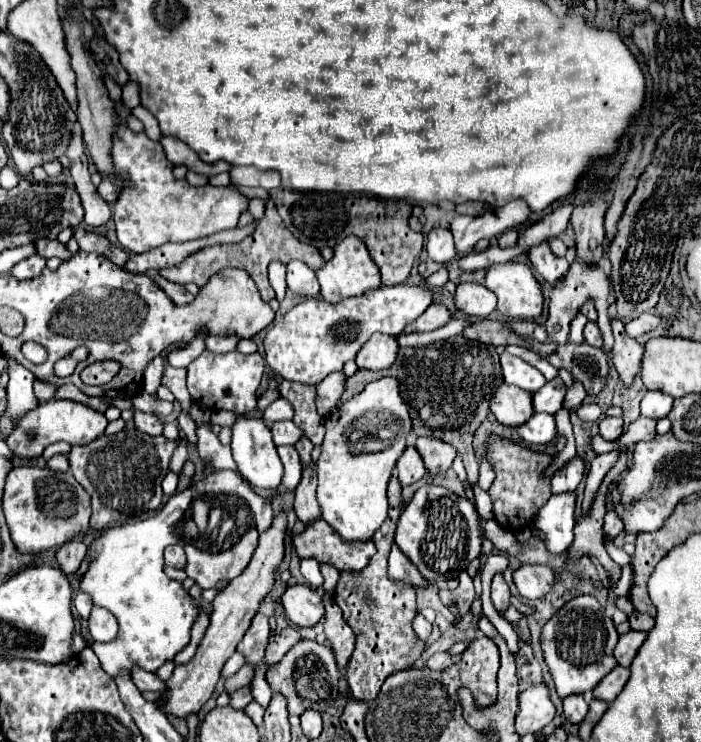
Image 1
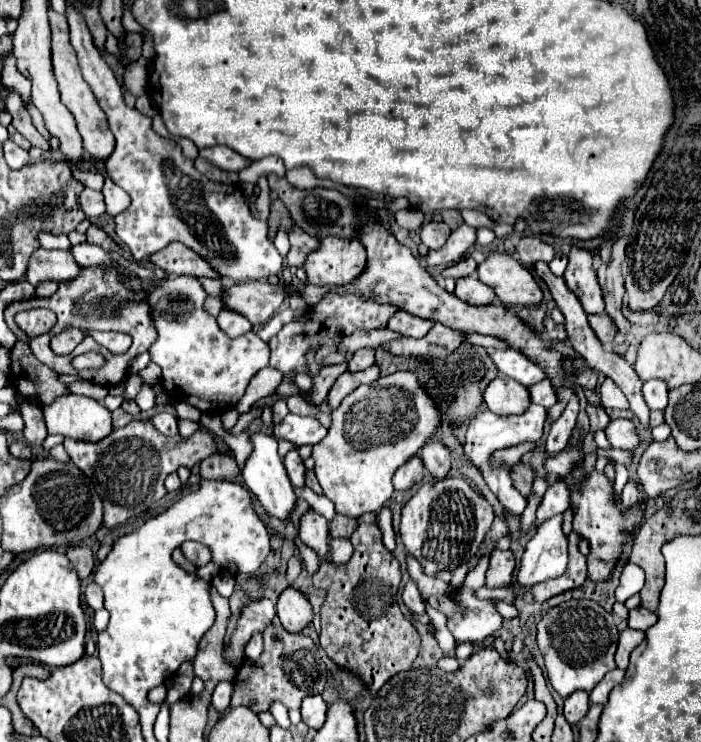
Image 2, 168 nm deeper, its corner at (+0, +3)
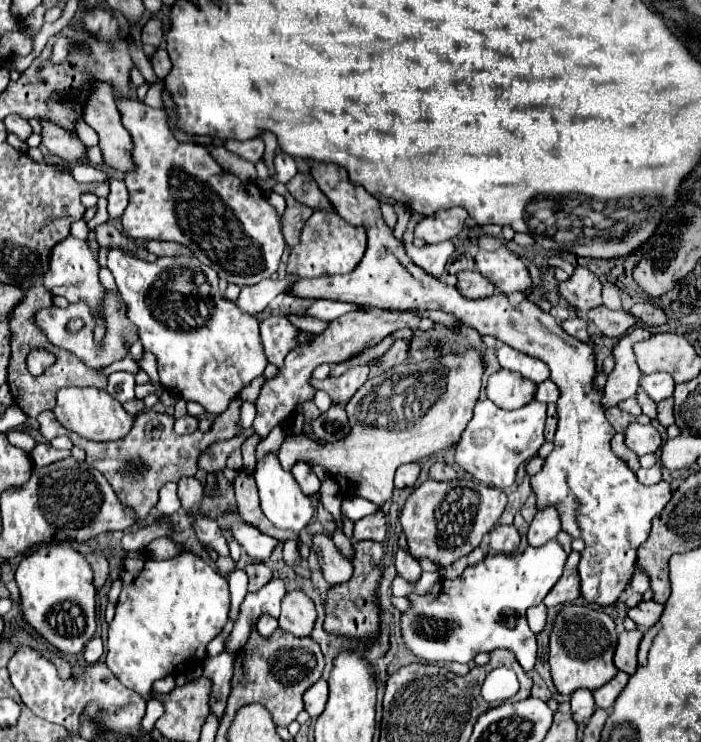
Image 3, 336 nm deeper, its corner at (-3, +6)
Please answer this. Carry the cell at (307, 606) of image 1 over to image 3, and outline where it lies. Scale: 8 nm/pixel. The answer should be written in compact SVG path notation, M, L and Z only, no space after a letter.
M291 591L283 599L279 627L297 637L305 637L311 633L317 619L315 603L303 591Z

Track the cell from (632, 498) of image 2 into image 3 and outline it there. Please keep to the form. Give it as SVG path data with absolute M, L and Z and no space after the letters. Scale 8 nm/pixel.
M655 465L651 469L639 469L637 477L643 485L653 485L653 483L661 481L661 465Z

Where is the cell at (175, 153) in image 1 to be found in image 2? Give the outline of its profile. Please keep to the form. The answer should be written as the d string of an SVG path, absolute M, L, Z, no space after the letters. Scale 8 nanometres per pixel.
M212 146L212 148L204 148L198 152L200 158L204 158L206 162L214 164L216 168L220 170L232 170L232 172L238 172L242 170L244 166L250 164L250 160L244 160L244 156L232 152L230 148L226 146Z

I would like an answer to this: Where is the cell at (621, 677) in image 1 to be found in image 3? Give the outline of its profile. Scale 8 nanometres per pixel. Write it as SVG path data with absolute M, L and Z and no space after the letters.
M619 671L607 685L599 687L597 691L593 691L595 705L601 707L601 709L611 709L613 703L615 703L615 699L619 697L619 693L625 689L627 681L629 681L629 675L623 673L623 671Z

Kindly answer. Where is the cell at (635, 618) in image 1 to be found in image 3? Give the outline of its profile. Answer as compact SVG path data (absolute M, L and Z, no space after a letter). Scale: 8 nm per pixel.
M641 601L639 605L635 605L633 609L629 609L629 617L641 627L641 629L649 629L653 627L659 617L663 613L663 605L659 605L657 601Z

